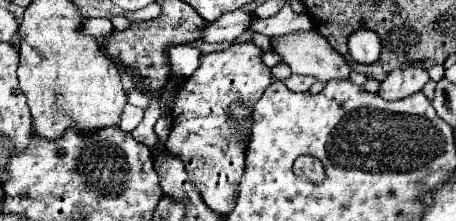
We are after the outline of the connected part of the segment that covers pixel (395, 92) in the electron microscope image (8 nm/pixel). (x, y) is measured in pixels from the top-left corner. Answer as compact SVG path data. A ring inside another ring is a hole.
M421 66L397 68L381 82L379 96L385 100L401 100L415 92L421 92L429 80L429 72Z

